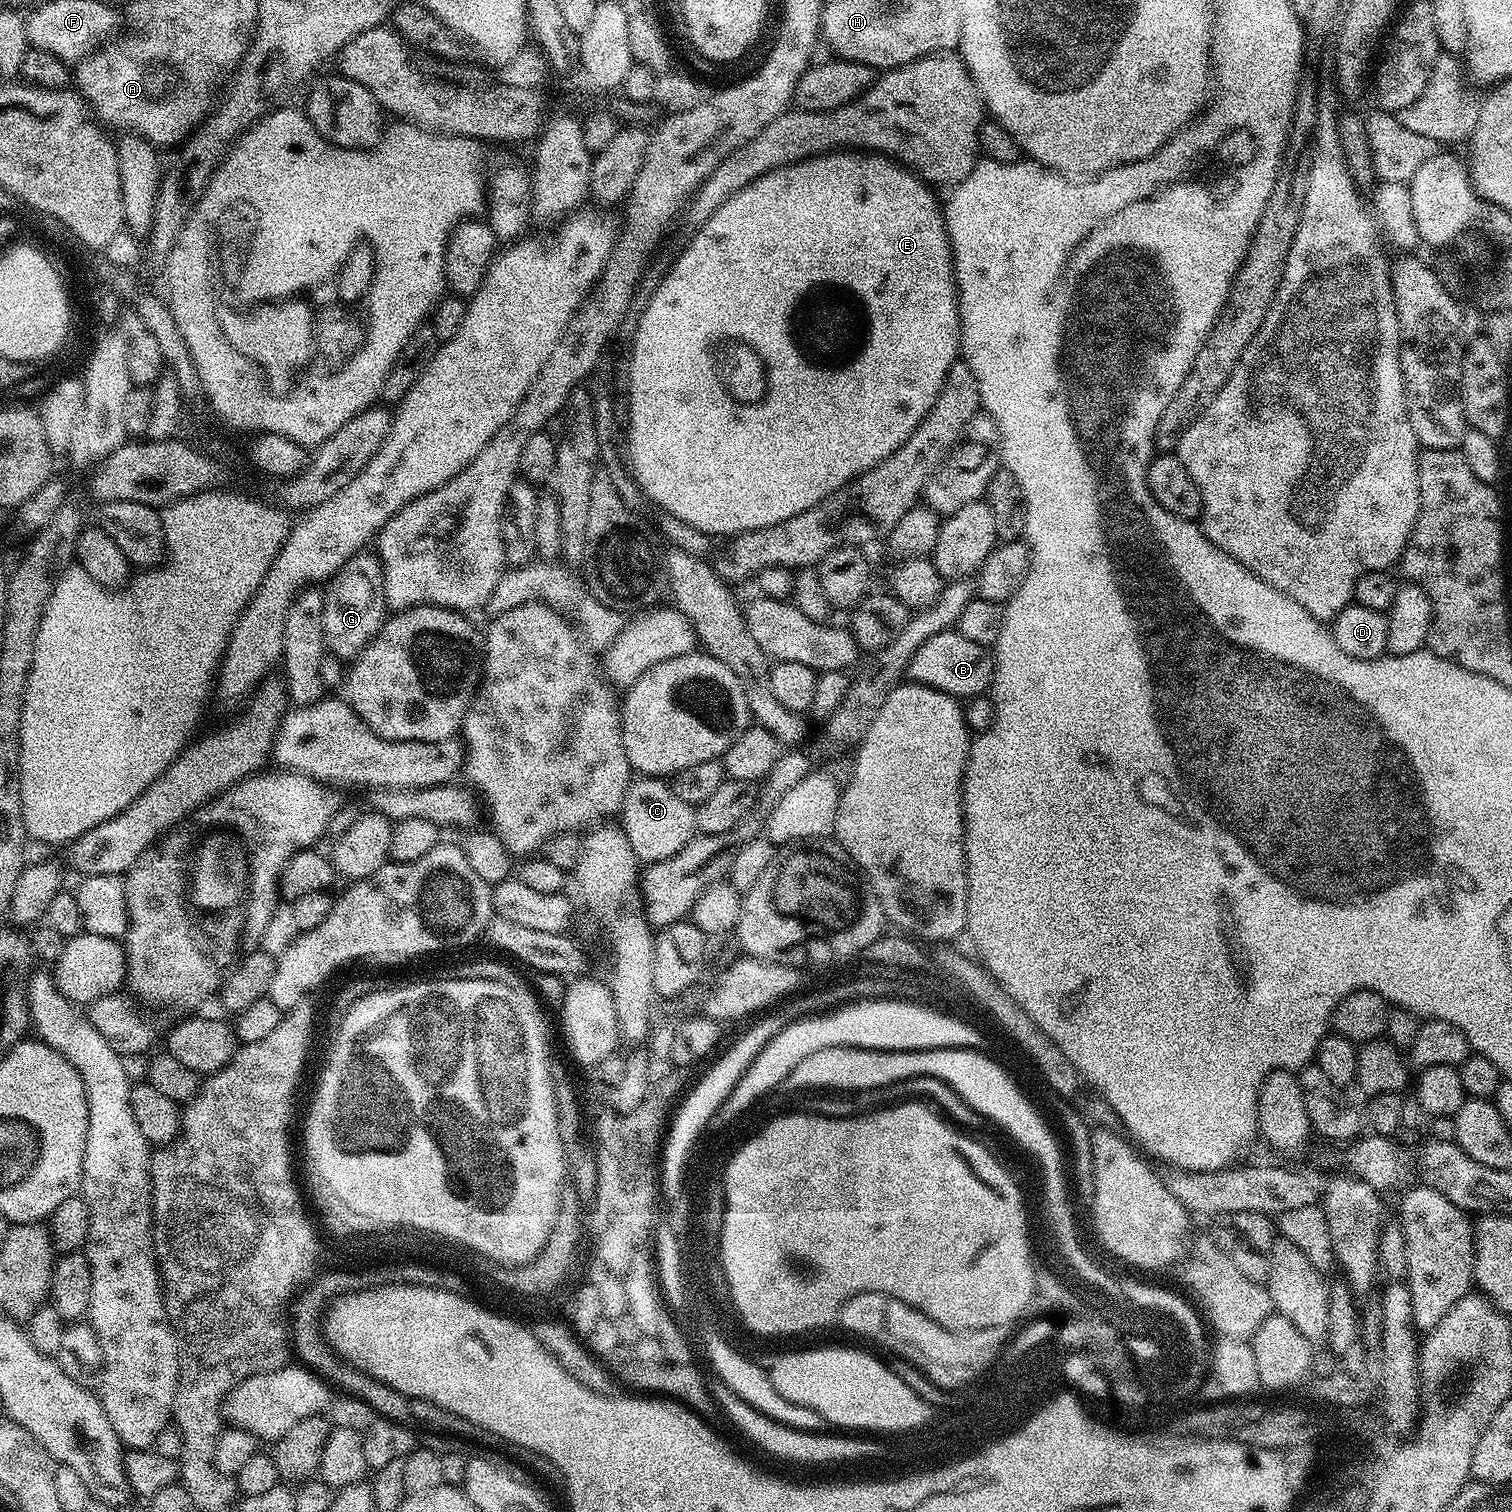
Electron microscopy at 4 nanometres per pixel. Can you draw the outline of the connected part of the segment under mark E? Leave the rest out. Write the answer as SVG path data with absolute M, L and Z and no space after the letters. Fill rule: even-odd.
M837 150L837 151L834 151L834 152L826 152L826 153L824 153L824 155L822 155L822 156L811 156L811 157L810 157L810 158L809 158L809 159L808 159L808 160L799 160L799 161L798 161L798 163L796 163L796 164L787 164L787 165L786 165L786 166L782 166L782 167L781 167L781 168L779 168L779 169L778 169L778 170L774 170L774 171L773 171L773 172L768 172L768 173L767 173L767 174L766 174L766 175L764 175L764 176L763 176L763 177L762 177L762 178L758 178L758 179L757 179L757 180L756 180L756 181L755 181L755 182L753 182L753 184L751 184L751 185L750 185L750 186L746 186L746 187L745 187L745 188L744 188L744 189L743 189L743 190L741 190L741 192L739 192L739 193L738 193L738 194L734 194L734 195L733 195L733 196L731 196L731 197L730 197L730 198L729 198L729 199L728 199L728 201L727 201L727 202L726 202L726 203L724 203L724 204L723 204L723 205L722 205L722 206L718 206L718 210L717 210L717 211L716 211L716 213L715 213L715 214L714 214L714 215L713 215L713 216L712 216L712 217L711 217L711 218L709 218L709 220L707 220L707 222L705 222L705 223L704 223L704 224L701 224L701 225L699 225L699 227L697 227L697 228L696 228L696 229L695 229L695 232L696 232L696 237L694 237L694 238L693 238L693 240L692 240L692 241L690 241L690 242L689 242L689 244L688 244L688 245L686 245L686 246L685 246L685 248L684 248L684 253L682 253L682 254L681 254L681 256L680 256L680 257L678 257L678 258L677 258L677 260L676 260L676 261L674 261L674 262L673 262L673 264L672 264L672 269L670 269L670 270L669 270L669 272L668 272L668 273L666 273L666 274L665 274L665 276L664 276L664 277L662 277L662 278L661 278L661 280L660 280L660 285L658 285L658 286L657 286L657 288L656 288L656 289L654 289L654 290L653 290L653 292L652 292L652 297L650 297L650 298L649 298L649 300L648 300L648 305L646 305L646 306L645 306L645 308L644 308L644 313L642 313L642 314L641 314L641 313L639 313L639 316L638 316L638 319L637 319L637 321L636 321L636 327L635 327L635 329L634 329L634 335L636 335L636 337L634 337L634 338L633 338L633 340L632 340L632 352L633 352L633 354L634 354L634 355L636 355L636 356L656 356L656 357L654 357L654 358L653 358L653 360L652 360L652 365L648 365L648 364L640 364L640 360L639 360L639 358L638 358L638 357L636 357L636 356L632 356L632 357L630 357L630 358L629 358L629 360L628 360L628 364L629 364L629 366L630 366L630 367L632 367L632 368L636 368L636 367L637 367L637 368L636 368L636 372L637 372L637 373L636 373L636 372L632 372L632 373L630 373L630 374L629 374L629 376L628 376L628 412L629 412L629 416L628 416L628 420L629 420L629 422L630 422L630 423L632 423L632 424L633 424L633 426L634 426L634 427L636 427L636 428L640 428L640 436L636 436L636 437L634 437L634 438L633 438L633 436L632 436L632 437L631 437L631 439L629 439L629 440L628 440L628 441L627 441L627 443L628 443L628 449L629 449L629 458L630 458L630 459L631 459L631 460L632 460L632 476L633 476L633 478L634 478L634 479L635 479L635 480L636 480L636 482L637 482L637 485L638 485L638 487L639 487L639 488L640 488L640 491L641 491L641 492L642 492L642 493L643 493L643 495L644 495L644 496L645 496L645 497L647 497L647 499L648 499L648 500L650 500L650 499L652 499L652 500L653 500L653 502L654 502L654 503L656 503L656 504L657 504L657 506L658 506L658 507L660 507L660 508L661 508L661 509L660 509L660 510L659 510L659 511L660 511L660 512L661 512L661 513L664 513L664 514L667 514L667 515L670 515L670 516L673 516L673 517L674 517L674 518L682 518L682 522L686 522L686 523L687 523L687 524L689 524L689 525L690 525L690 526L694 526L694 527L695 527L695 528L697 528L697 529L698 529L698 530L702 530L702 531L703 531L703 532L705 532L705 533L706 533L706 534L707 534L707 536L711 536L711 537L713 537L713 538L719 538L719 536L724 536L724 537L723 537L723 538L731 538L731 537L733 537L733 536L735 536L735 535L737 535L737 534L739 534L739 533L741 533L741 532L753 532L753 531L754 531L754 530L758 530L758 529L759 529L759 528L765 528L765 527L766 527L766 526L774 526L774 525L775 525L775 524L777 524L777 523L778 523L778 522L786 522L786 518L794 518L794 514L802 514L802 510L810 510L810 509L811 509L811 508L812 508L812 507L813 507L813 506L815 506L815 505L816 505L816 504L817 504L817 503L818 503L818 502L822 502L822 501L823 501L823 500L824 500L824 499L826 499L826 498L827 498L827 497L828 497L828 496L833 496L833 495L834 495L834 493L836 493L836 492L837 492L837 491L838 491L838 489L840 489L840 488L844 488L844 487L845 487L845 486L846 486L846 485L847 485L847 484L848 484L848 483L849 483L849 482L851 482L851 480L854 480L854 479L856 479L856 477L857 477L857 476L860 476L860 475L862 475L862 474L863 474L863 473L864 473L864 472L869 472L869 470L871 470L871 469L872 469L872 468L873 468L873 467L874 467L874 466L878 466L878 462L882 462L882 461L883 461L883 460L885 460L885 459L886 459L886 458L890 458L890 454L894 454L894 450L898 450L898 446L902 446L902 445L903 445L903 444L904 444L904 440L905 440L905 438L906 438L906 437L908 437L908 435L909 435L909 434L911 434L911 432L913 432L913 431L914 431L914 430L915 430L915 428L917 428L917 427L918 427L918 426L919 426L919 425L920 425L920 423L921 423L921 422L922 422L922 418L926 418L926 414L927 414L927 413L928 413L928 411L929 411L929 410L930 410L930 409L931 409L931 408L932 408L932 407L933 407L933 406L934 406L934 402L935 402L935 401L936 401L936 399L938 399L938 397L939 397L939 396L940 396L940 391L941 391L941 390L942 390L942 386L943 386L943 385L944 385L944 383L945 383L945 382L946 382L946 378L947 378L947 377L948 377L948 371L949 371L949 370L950 370L950 369L952 369L952 365L953 365L953 364L955 364L955 363L957 363L957 360L958 360L958 353L959 353L959 351L960 351L960 299L959 299L959 298L957 298L957 297L956 297L956 276L955 276L955 274L954 274L954 273L952 273L952 247L951 247L951 246L950 246L950 242L949 242L949 241L948 241L948 231L947 231L947 230L946 230L946 226L945 226L945 225L944 225L944 210L943 210L943 207L942 207L942 204L941 204L941 201L940 201L940 200L939 200L939 199L938 199L938 200L937 200L937 201L936 201L936 196L935 196L935 194L934 194L934 193L932 193L932 192L935 192L935 191L933 191L933 189L932 189L932 188L931 188L931 187L929 187L929 185L927 185L927 184L925 184L925 183L924 183L924 181L923 181L923 180L921 180L921 179L920 179L920 177L919 177L919 176L917 176L917 175L916 175L916 173L914 173L914 172L911 172L911 171L910 171L910 169L909 169L909 168L906 168L906 167L903 167L903 166L901 166L901 165L900 165L900 164L899 164L899 163L897 163L897 161L895 161L895 160L893 160L893 159L892 159L892 157L890 157L890 156L885 156L885 155L883 155L883 154L877 154L877 153L874 153L874 152L866 152L866 151L863 151L863 150ZM816 280L844 280L844 284L852 284L852 288L856 288L856 291L857 291L857 292L860 292L860 293L861 293L861 295L863 295L863 296L864 296L864 300L865 300L865 301L866 301L866 303L867 303L867 307L866 307L866 314L867 314L867 315L868 315L868 331L867 331L867 336L866 336L866 338L865 338L865 349L864 349L864 351L863 351L863 353L862 353L862 355L860 355L860 356L858 356L858 357L855 357L855 358L852 358L852 359L849 359L849 360L848 360L848 361L847 361L847 363L845 363L845 364L848 364L848 365L846 365L846 366L845 366L845 368L836 368L836 369L832 369L832 368L819 368L819 366L818 366L818 365L816 365L816 364L819 364L819 363L816 363L816 362L810 362L810 360L809 360L809 357L807 357L807 356L797 356L797 357L796 357L796 348L792 348L792 340L788 340L788 312L792 312L792 300L796 300L796 296L798 296L798 295L799 295L799 294L800 294L800 292L801 292L801 291L802 291L802 289L803 289L803 288L808 288L808 284L812 284L812 283L814 283L814 282L815 282L815 281L816 281ZM719 340L726 340L726 341L725 341L725 342L739 342L739 343L742 343L742 344L745 344L745 345L746 345L746 346L748 346L748 347L752 347L752 348L753 348L753 350L754 350L754 351L756 351L756 352L757 352L757 353L758 353L758 355L760 355L760 356L762 356L762 357L763 357L763 358L768 358L768 359L765 359L765 361L764 361L764 366L765 366L765 372L766 372L766 374L767 374L767 375L768 375L768 392L767 392L767 393L766 393L766 394L765 394L765 396L764 396L764 399L763 399L763 400L761 400L761 401L760 401L760 403L759 403L759 404L740 404L740 403L739 403L739 401L737 401L737 400L735 400L735 399L733 399L733 398L732 398L732 396L730 396L730 395L729 395L729 390L728 390L728 388L727 388L727 387L725 387L725 385L724 385L724 384L723 384L723 383L722 383L722 380L721 380L721 377L720 377L720 380L719 380L719 378L718 378L718 377L716 377L716 368L715 368L715 366L714 366L714 365L712 365L712 362L711 362L711 358L712 358L712 347L714 347L714 346L715 346L715 344L716 344L716 343L718 343L718 342L719 342ZM770 356L785 356L785 357L786 357L786 358L792 358L792 359L789 359L789 361L790 361L790 362L789 362L789 364L787 364L787 362L786 362L786 361L784 361L784 360L771 360L771 358L770 358Z

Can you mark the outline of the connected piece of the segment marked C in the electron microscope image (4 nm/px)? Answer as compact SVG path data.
M660 778L633 779L628 786L624 807L618 813L618 820L637 860L641 862L670 858L697 835L693 805L682 802L682 798L674 794L671 783Z

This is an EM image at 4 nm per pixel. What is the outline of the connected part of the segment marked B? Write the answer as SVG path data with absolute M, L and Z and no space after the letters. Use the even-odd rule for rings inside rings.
M949 630L922 642L914 658L910 658L906 676L914 684L925 684L957 698L973 698L983 697L991 689L995 673L996 662L989 649L970 642L970 638L962 638L959 630Z

